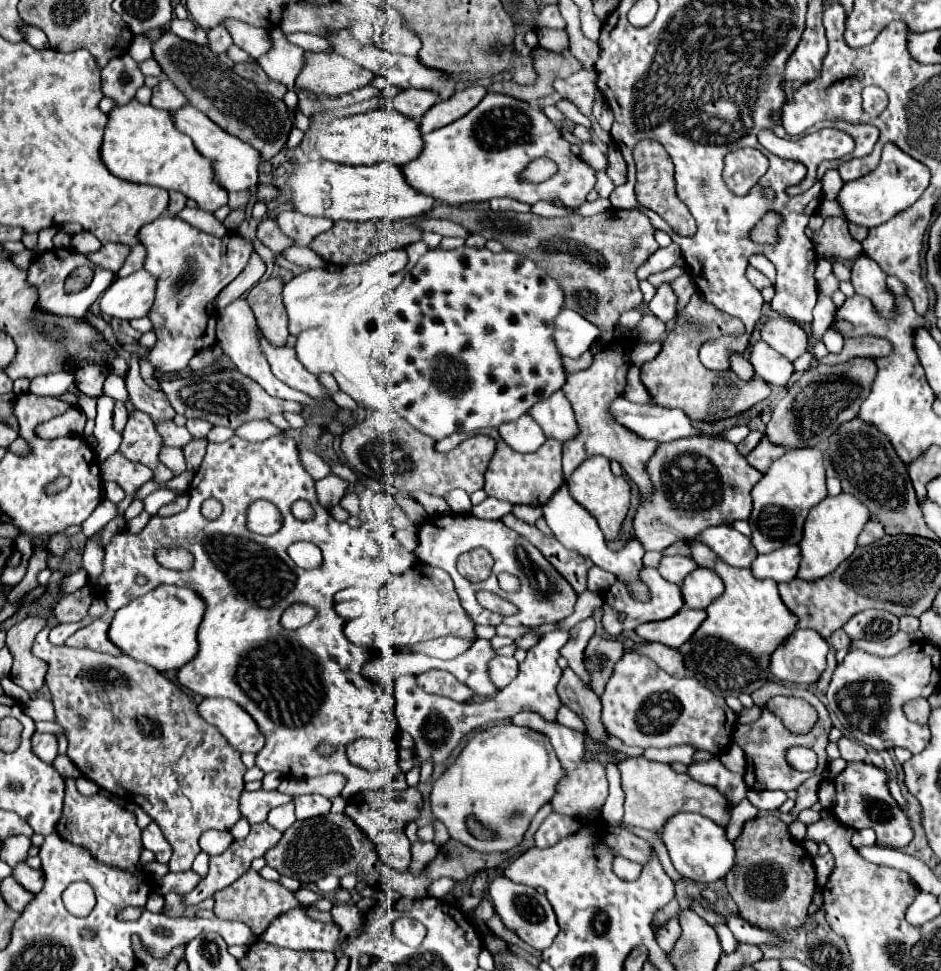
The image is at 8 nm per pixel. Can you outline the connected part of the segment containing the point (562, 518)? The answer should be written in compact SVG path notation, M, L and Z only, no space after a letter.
M563 485L553 497L551 501L547 501L547 505L543 505L543 517L547 521L547 525L551 527L553 535L567 547L567 549L573 549L573 551L579 551L583 553L587 559L591 559L597 567L605 569L605 571L611 571L619 577L619 581L623 581L635 597L639 599L647 599L647 587L639 581L639 571L641 571L641 559L643 559L643 545L637 541L637 539L631 539L621 551L611 551L607 545L605 545L605 539L603 539L603 533L595 521L595 517L591 513L587 513L581 505L577 505L567 487Z

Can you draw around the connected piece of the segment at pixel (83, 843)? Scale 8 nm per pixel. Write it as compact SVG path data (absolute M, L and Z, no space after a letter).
M65 779L65 799L63 799L63 813L57 821L57 833L61 839L87 849L97 863L111 865L115 869L141 875L143 867L139 863L141 857L141 829L135 823L135 815L129 813L125 807L117 805L113 799L101 795L81 795L77 791L77 779Z

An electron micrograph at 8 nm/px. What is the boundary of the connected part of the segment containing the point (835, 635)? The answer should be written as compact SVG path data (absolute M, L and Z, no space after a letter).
M843 629L833 631L831 637L829 637L829 645L833 649L849 649L849 637L847 637L847 633Z

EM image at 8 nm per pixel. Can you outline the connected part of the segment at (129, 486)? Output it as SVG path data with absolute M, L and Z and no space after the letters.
M117 451L101 465L101 477L105 481L115 481L117 485L121 485L121 489L125 491L125 499L117 507L119 507L119 511L125 511L129 507L129 503L133 501L135 493L139 491L139 487L145 481L153 479L153 473L145 465L133 463Z

